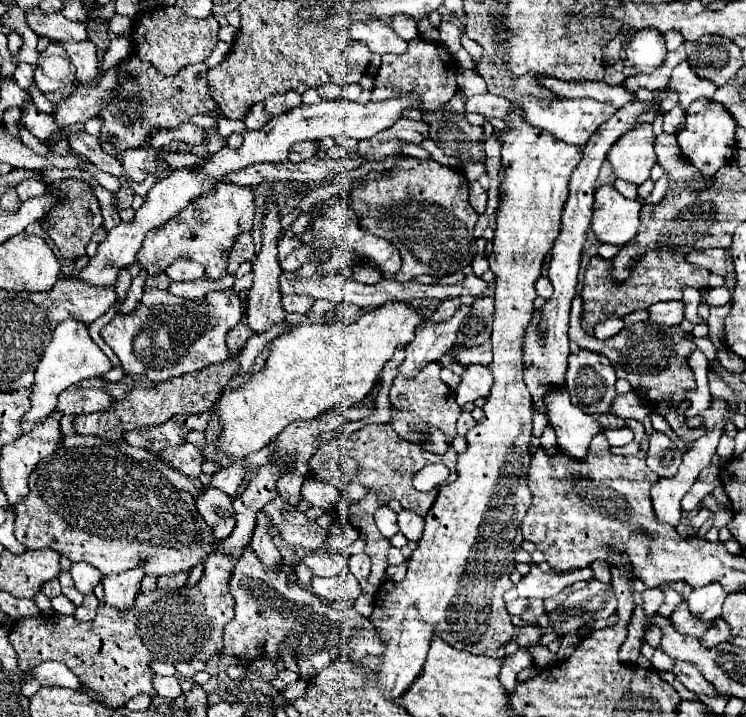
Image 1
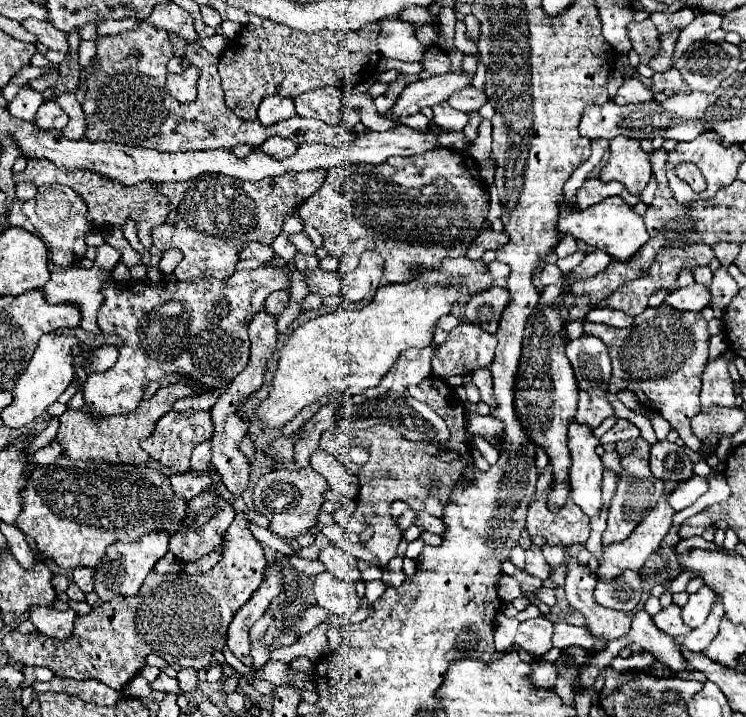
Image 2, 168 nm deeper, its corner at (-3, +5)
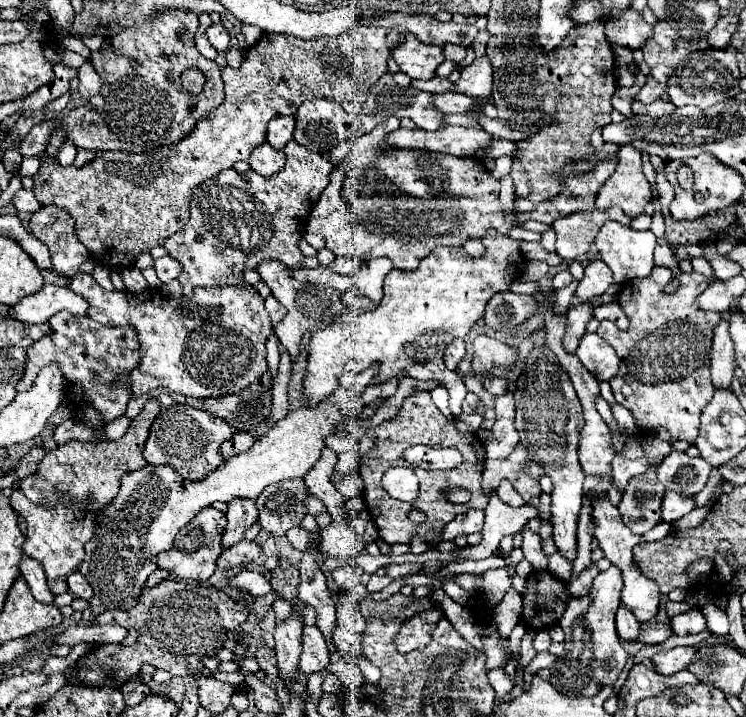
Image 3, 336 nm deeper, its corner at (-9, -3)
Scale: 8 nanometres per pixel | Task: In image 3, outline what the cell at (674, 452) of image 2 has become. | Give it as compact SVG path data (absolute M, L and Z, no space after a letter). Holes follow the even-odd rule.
M673 451L663 459L661 467L657 469L657 477L665 489L695 495L703 489L709 471L711 465L703 457L689 457L685 453Z

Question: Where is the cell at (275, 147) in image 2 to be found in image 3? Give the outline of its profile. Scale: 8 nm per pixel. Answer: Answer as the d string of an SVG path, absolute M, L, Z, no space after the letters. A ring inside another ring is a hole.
M263 143L257 149L253 149L253 153L249 157L249 165L259 175L269 177L271 173L279 173L285 167L285 159L287 159L285 151L277 151L271 145Z

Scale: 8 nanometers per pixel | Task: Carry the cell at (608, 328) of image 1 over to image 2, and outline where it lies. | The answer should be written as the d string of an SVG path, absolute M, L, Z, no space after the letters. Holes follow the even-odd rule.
M609 307L591 309L591 313L587 313L585 319L593 321L593 323L605 323L605 325L611 325L611 327L629 327L633 323L633 319L627 313L615 311L615 309L609 309Z

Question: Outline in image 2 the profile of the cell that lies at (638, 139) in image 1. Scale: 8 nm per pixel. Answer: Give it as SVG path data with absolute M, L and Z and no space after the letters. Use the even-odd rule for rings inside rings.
M615 137L609 147L609 159L601 167L599 181L619 181L631 195L641 195L651 179L649 155L641 151L639 141Z

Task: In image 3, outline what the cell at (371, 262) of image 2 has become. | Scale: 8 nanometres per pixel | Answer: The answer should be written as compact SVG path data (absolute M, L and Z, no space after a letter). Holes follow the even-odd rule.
M377 257L371 261L365 261L359 269L359 273L353 277L355 289L361 291L371 299L373 305L377 305L383 297L383 279L393 269L393 263L387 257Z

